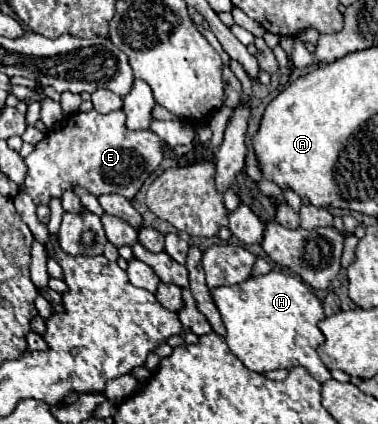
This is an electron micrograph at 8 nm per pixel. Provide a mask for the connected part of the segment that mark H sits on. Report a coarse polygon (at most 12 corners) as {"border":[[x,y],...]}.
{"border":[[272,270],[210,294],[248,370],[304,366],[324,310],[300,278]]}

